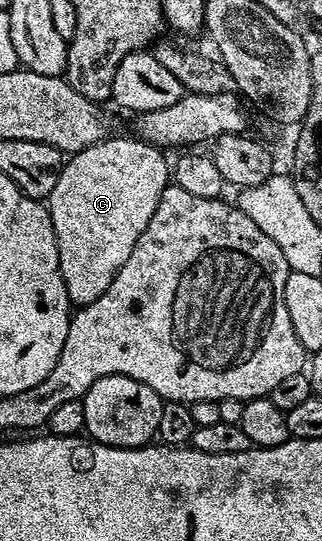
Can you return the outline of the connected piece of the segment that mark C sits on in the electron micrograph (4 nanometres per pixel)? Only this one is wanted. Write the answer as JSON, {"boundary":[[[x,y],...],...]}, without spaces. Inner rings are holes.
{"boundary":[[[130,135],[114,136],[74,153],[64,163],[57,186],[53,186],[45,201],[57,238],[61,278],[75,306],[97,302],[97,298],[109,290],[109,282],[117,278],[117,270],[121,270],[125,258],[133,254],[137,238],[141,238],[145,226],[149,226],[149,218],[153,218],[153,210],[157,210],[157,202],[161,202],[161,194],[169,186],[169,160],[160,149]]]}

